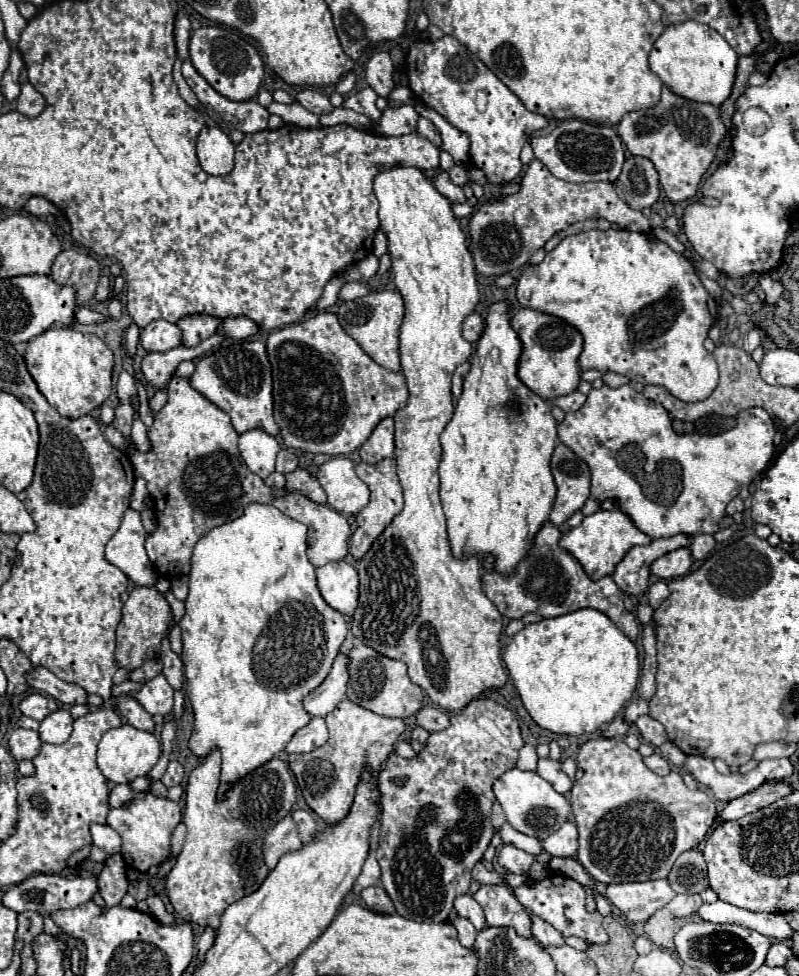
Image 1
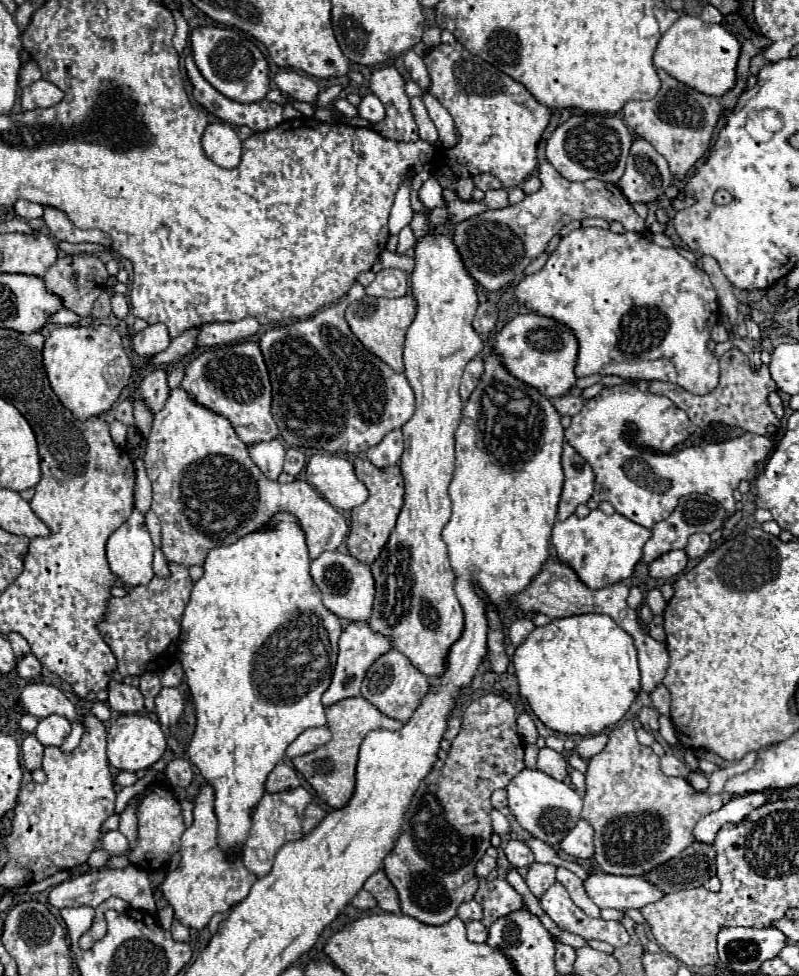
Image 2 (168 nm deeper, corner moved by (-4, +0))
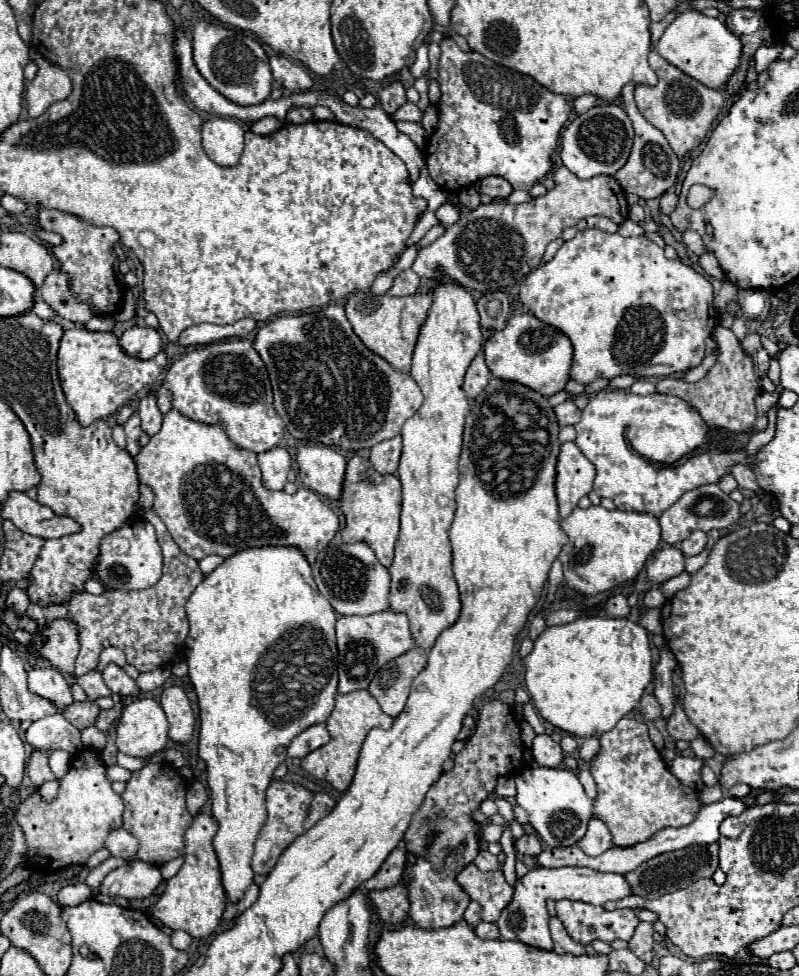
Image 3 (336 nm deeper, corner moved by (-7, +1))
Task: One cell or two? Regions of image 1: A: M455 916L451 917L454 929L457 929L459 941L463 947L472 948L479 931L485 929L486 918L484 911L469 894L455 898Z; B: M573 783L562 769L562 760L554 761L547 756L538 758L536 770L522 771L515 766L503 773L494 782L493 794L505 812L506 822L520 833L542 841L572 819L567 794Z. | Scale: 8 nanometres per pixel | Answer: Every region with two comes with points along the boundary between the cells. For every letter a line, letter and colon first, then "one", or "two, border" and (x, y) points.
A: two, border (455, 916), (466, 918), (477, 932)
B: two, border (536, 770), (557, 791), (566, 795)

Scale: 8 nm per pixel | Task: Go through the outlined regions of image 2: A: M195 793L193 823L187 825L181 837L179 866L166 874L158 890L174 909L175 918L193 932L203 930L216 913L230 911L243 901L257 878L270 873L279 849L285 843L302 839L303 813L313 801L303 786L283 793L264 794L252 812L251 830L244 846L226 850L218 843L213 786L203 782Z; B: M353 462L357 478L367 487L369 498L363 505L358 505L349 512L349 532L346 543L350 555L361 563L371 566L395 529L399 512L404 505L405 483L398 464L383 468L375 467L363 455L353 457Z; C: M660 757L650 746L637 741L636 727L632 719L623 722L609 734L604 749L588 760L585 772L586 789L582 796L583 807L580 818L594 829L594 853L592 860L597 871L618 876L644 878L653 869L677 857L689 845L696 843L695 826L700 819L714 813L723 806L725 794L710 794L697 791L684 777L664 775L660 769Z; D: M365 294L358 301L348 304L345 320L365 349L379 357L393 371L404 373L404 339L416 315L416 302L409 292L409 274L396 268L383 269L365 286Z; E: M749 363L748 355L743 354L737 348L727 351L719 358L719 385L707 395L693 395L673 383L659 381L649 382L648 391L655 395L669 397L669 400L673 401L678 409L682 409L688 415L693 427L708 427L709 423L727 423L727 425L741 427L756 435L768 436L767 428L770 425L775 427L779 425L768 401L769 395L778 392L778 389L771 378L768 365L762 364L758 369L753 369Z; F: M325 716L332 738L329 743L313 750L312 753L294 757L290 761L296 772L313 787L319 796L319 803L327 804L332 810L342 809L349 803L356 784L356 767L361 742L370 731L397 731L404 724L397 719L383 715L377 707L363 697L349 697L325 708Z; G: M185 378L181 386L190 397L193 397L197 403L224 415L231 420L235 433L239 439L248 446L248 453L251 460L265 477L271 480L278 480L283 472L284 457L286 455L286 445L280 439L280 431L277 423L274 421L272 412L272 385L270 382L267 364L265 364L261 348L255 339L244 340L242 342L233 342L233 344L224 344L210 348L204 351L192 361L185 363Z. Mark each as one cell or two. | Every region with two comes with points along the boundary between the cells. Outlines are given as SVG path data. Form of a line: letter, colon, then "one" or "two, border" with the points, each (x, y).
A: two, border (241, 848), (242, 863), (257, 877)
B: one
C: one
D: two, border (408, 292), (395, 297), (366, 295)
E: one
F: one
G: two, border (279, 439), (260, 440), (248, 446)

